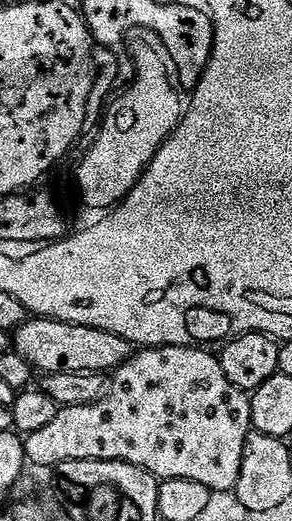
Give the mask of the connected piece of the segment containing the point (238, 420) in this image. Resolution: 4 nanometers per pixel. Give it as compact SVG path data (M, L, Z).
M166 345L164 348L145 348L133 351L133 354L125 364L121 364L115 369L110 380L108 393L102 399L93 404L84 406L74 406L73 408L61 408L58 418L50 422L50 426L43 427L37 432L27 433L24 440L24 454L29 461L37 465L40 470L52 470L56 465L67 460L124 460L127 464L133 464L139 468L145 468L151 476L159 478L161 481L173 480L174 478L190 478L192 482L202 482L214 492L231 492L238 482L238 474L242 470L242 454L248 441L249 432L252 427L252 401L249 393L243 392L230 378L226 378L226 370L222 370L219 355L210 353L200 346L183 348L182 346Z

